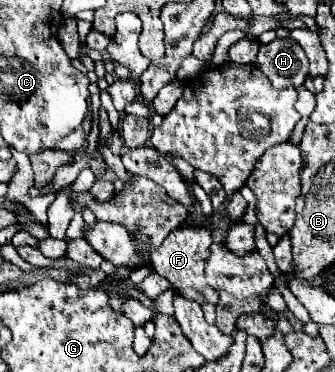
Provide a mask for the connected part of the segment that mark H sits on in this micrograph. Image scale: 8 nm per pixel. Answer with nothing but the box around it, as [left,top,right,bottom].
[255,37,307,89]

